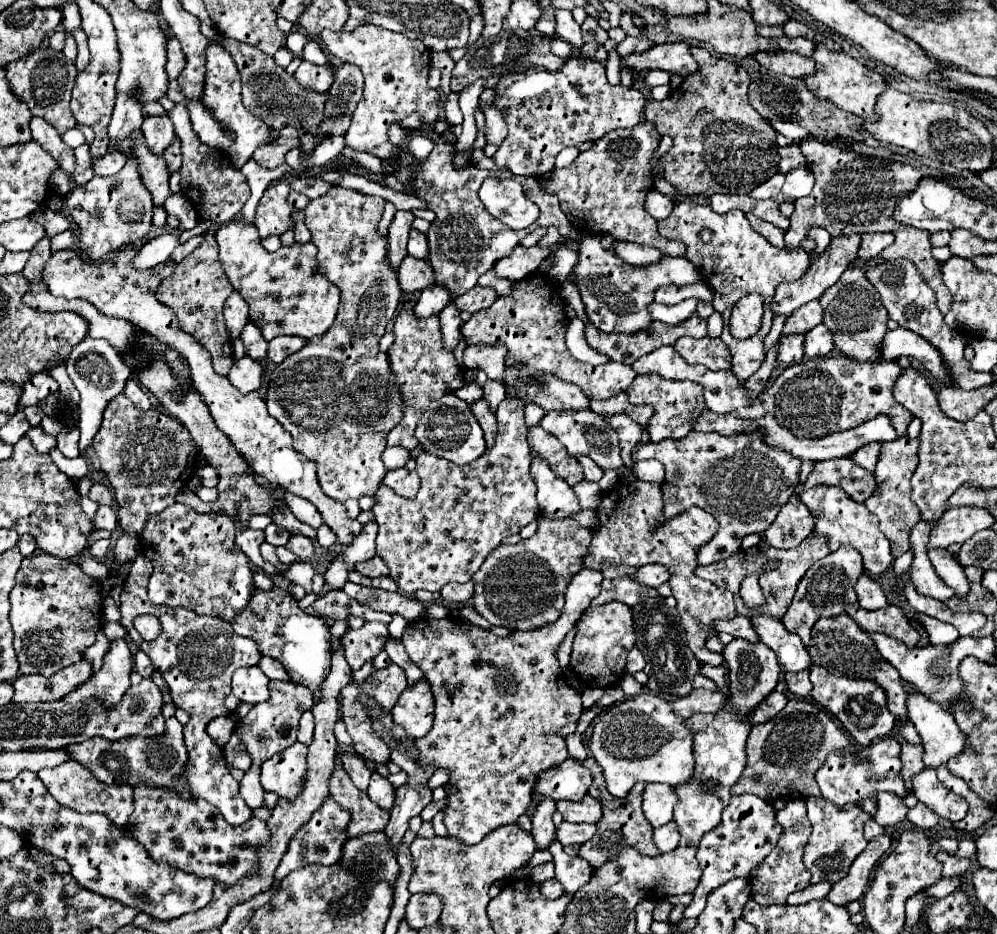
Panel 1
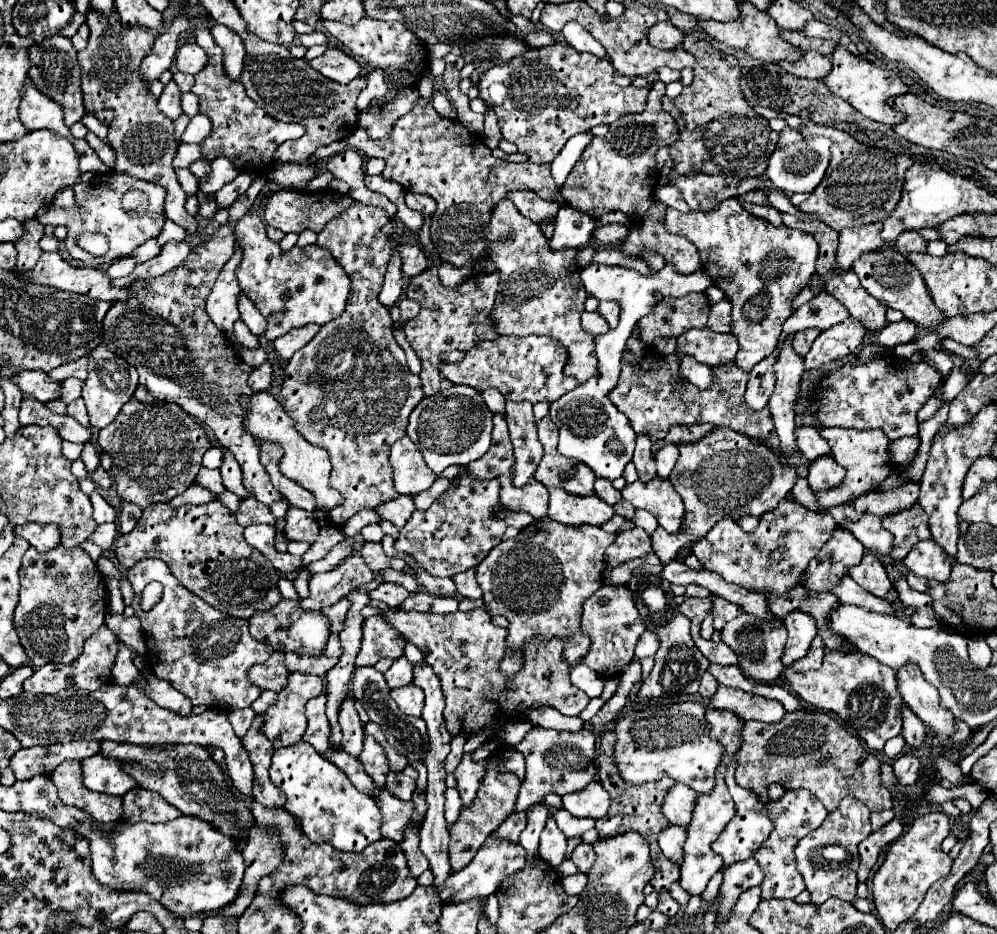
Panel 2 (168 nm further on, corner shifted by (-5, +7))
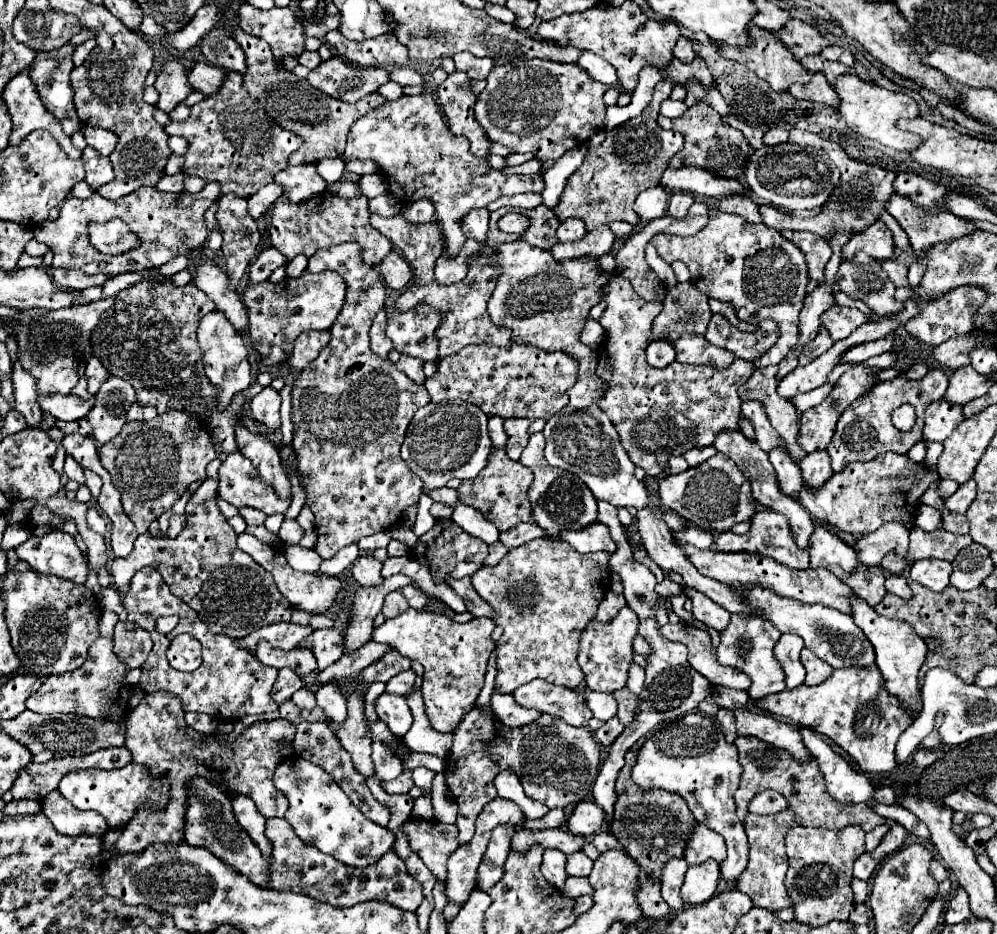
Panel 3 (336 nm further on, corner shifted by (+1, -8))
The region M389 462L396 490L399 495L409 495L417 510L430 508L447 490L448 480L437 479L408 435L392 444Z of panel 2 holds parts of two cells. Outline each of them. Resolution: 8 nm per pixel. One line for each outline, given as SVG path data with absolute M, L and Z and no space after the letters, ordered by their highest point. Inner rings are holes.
M408 435L392 444L389 462L399 495L410 496L423 492L437 480L437 475L428 468L418 446Z
M445 478L437 479L430 488L427 488L423 492L410 495L410 497L417 510L426 510L447 490L447 487L448 480Z

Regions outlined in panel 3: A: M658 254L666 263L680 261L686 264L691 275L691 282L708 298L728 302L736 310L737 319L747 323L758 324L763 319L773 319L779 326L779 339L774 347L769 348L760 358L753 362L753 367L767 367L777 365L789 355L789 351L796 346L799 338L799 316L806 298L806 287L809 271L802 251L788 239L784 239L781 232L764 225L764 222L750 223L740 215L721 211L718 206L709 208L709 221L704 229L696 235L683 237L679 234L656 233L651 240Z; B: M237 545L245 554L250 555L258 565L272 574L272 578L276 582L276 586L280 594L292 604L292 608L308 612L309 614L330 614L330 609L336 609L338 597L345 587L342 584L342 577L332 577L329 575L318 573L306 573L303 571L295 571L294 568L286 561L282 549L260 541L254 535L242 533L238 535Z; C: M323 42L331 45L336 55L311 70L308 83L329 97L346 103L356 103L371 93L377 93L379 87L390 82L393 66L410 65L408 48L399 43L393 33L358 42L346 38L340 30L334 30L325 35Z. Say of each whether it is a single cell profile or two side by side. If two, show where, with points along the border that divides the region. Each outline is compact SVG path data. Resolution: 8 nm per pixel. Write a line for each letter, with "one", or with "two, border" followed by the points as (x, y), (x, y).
A: one
B: one
C: two, border (336, 55), (357, 67), (382, 66), (389, 69)

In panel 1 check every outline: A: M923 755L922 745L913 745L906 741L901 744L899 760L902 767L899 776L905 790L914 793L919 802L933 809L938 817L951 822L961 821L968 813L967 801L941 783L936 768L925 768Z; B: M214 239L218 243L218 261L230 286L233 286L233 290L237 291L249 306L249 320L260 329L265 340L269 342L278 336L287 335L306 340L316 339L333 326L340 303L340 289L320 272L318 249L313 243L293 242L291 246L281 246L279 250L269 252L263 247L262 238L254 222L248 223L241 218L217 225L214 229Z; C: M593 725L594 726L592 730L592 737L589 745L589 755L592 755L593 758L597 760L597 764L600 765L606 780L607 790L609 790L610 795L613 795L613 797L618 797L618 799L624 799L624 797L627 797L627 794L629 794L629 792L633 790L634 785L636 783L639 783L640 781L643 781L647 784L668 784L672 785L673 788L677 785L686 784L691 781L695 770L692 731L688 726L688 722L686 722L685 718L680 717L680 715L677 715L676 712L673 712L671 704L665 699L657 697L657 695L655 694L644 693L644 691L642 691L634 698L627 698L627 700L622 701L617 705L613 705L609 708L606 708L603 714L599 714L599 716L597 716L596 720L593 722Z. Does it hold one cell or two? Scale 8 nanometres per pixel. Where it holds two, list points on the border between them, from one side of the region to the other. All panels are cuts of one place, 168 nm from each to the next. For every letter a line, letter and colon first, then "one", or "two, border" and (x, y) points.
A: two, border (926, 768), (923, 768), (911, 779), (913, 785), (912, 792)
B: one
C: one

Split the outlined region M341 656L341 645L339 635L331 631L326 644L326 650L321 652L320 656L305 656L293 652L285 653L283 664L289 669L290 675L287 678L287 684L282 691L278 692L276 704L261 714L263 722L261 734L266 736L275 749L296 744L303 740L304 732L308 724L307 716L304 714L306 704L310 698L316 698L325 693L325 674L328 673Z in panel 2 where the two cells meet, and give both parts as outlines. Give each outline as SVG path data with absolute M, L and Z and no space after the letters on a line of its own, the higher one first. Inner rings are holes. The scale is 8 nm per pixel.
M331 631L326 644L326 650L320 656L305 656L293 652L285 653L283 664L289 672L299 672L301 674L315 674L325 677L341 656L341 645L339 635Z
M290 673L285 688L277 693L276 704L272 704L261 714L263 716L261 734L270 740L275 749L290 746L303 740L308 724L307 716L304 714L306 704L310 698L316 698L325 693L325 683L323 677L315 674Z

